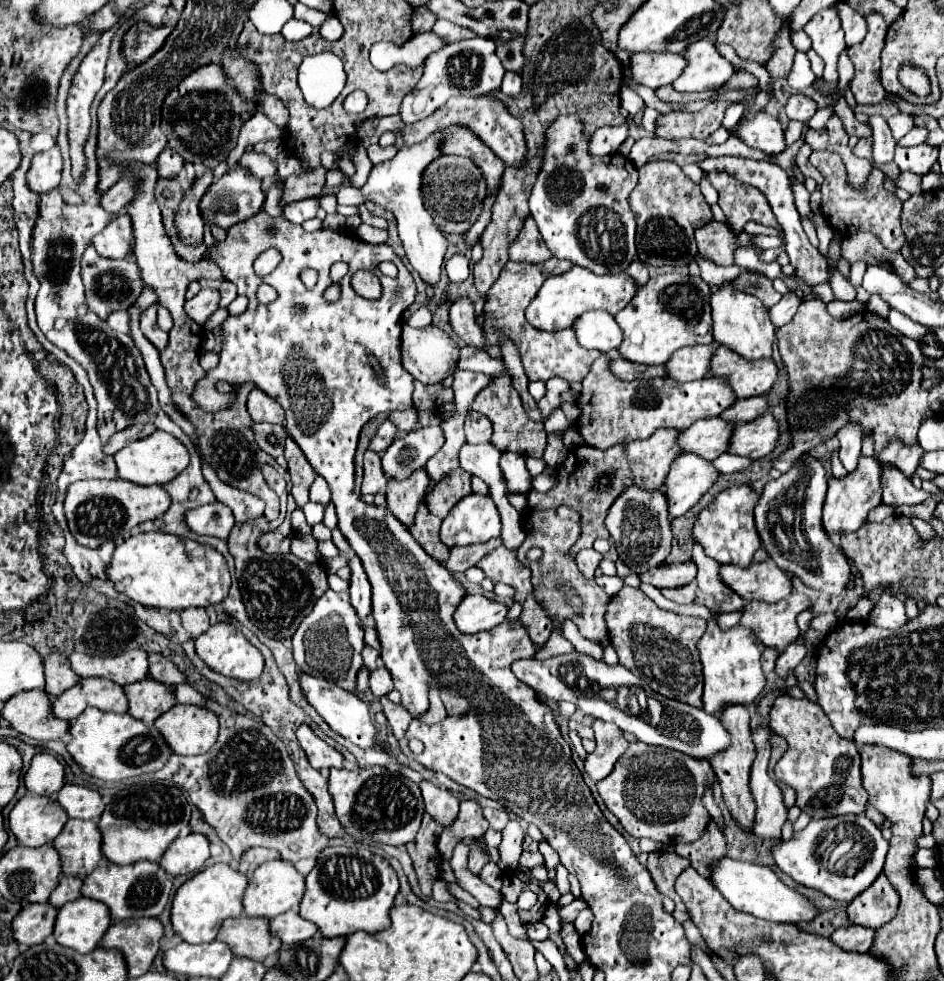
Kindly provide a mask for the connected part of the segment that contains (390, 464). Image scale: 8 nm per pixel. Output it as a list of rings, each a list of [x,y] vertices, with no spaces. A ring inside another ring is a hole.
[[[417,428],[399,436],[381,456],[387,478],[409,478],[409,474],[437,454],[443,446],[445,434],[437,428]]]

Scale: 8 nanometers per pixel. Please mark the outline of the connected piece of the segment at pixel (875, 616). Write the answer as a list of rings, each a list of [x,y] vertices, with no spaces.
[[[883,596],[881,602],[869,612],[869,620],[873,626],[877,628],[901,628],[907,622],[907,614],[905,614],[905,606],[903,602],[899,602],[893,596]]]

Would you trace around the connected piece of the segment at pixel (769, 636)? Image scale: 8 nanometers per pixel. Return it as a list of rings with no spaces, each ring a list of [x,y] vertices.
[[[793,592],[775,604],[757,600],[749,602],[739,624],[751,628],[765,646],[777,646],[783,652],[799,634],[797,616],[809,608],[811,600],[801,592]]]

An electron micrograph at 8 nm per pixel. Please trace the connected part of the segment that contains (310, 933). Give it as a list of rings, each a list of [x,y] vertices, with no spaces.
[[[289,910],[289,912],[283,912],[275,918],[269,920],[269,926],[271,926],[271,932],[275,936],[281,938],[283,944],[297,944],[297,942],[305,942],[309,938],[315,936],[317,932],[317,926],[305,918],[301,918],[297,912]]]

